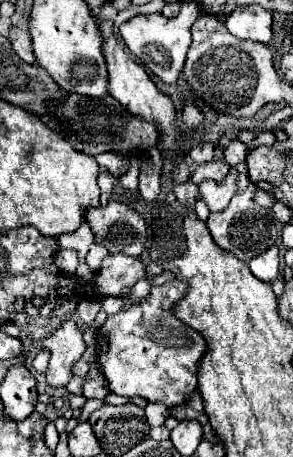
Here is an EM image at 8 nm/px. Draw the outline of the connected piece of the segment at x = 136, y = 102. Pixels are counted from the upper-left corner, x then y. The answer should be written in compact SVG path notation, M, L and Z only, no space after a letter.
M99 20L99 32L103 38L103 56L107 62L107 72L109 72L109 94L119 100L129 112L141 116L147 122L153 122L159 126L161 130L161 138L159 138L159 146L161 148L173 148L179 140L179 130L175 126L175 108L171 98L167 98L165 94L161 94L157 90L157 86L151 82L151 78L147 76L147 72L143 70L143 66L139 66L135 60L127 58L129 54L123 52L123 48L119 46L115 32L113 32L113 22L111 20Z

